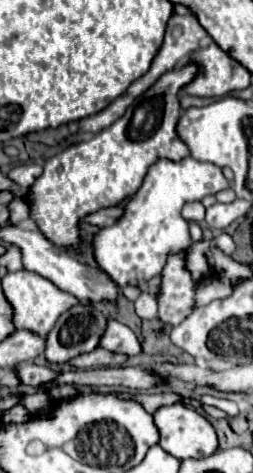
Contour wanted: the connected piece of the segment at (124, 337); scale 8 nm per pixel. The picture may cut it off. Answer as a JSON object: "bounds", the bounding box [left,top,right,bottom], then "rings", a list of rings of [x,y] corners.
{"bounds":[100,321,142,355],"rings":[[[108,321],[108,329],[100,341],[100,347],[114,351],[114,353],[124,353],[124,355],[140,355],[142,345],[134,331],[118,321]]]}

